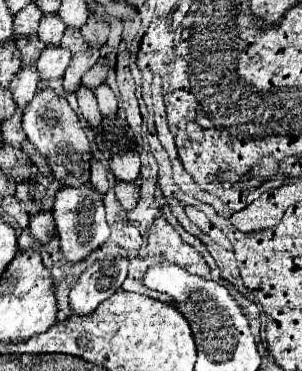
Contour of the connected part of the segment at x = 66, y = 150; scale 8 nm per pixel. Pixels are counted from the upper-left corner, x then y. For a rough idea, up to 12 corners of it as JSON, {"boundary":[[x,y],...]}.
{"boundary":[[53,89],[37,93],[23,131],[61,185],[89,183],[79,117]]}

